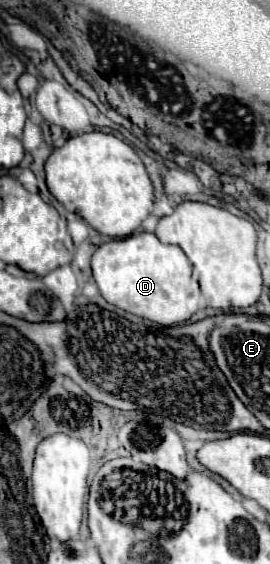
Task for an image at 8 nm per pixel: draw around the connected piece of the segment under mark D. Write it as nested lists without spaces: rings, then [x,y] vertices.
[[[132,233],[124,239],[112,239],[108,243],[102,243],[96,253],[92,255],[92,273],[96,279],[96,285],[100,289],[100,295],[118,309],[123,309],[132,315],[144,319],[150,319],[158,325],[170,327],[188,321],[202,305],[202,295],[198,287],[198,279],[194,277],[194,267],[184,255],[184,251],[178,245],[162,243],[154,233]]]

